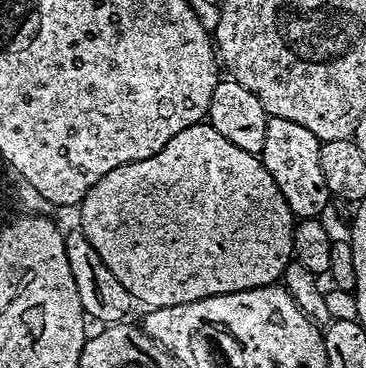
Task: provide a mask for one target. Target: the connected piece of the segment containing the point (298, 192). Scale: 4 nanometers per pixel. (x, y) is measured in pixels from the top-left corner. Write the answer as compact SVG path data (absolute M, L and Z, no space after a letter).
M266 116L263 127L263 143L259 154L265 170L275 179L289 212L302 217L324 214L325 204L331 201L327 183L323 179L323 167L319 167L322 142L307 127L291 123L291 119Z

